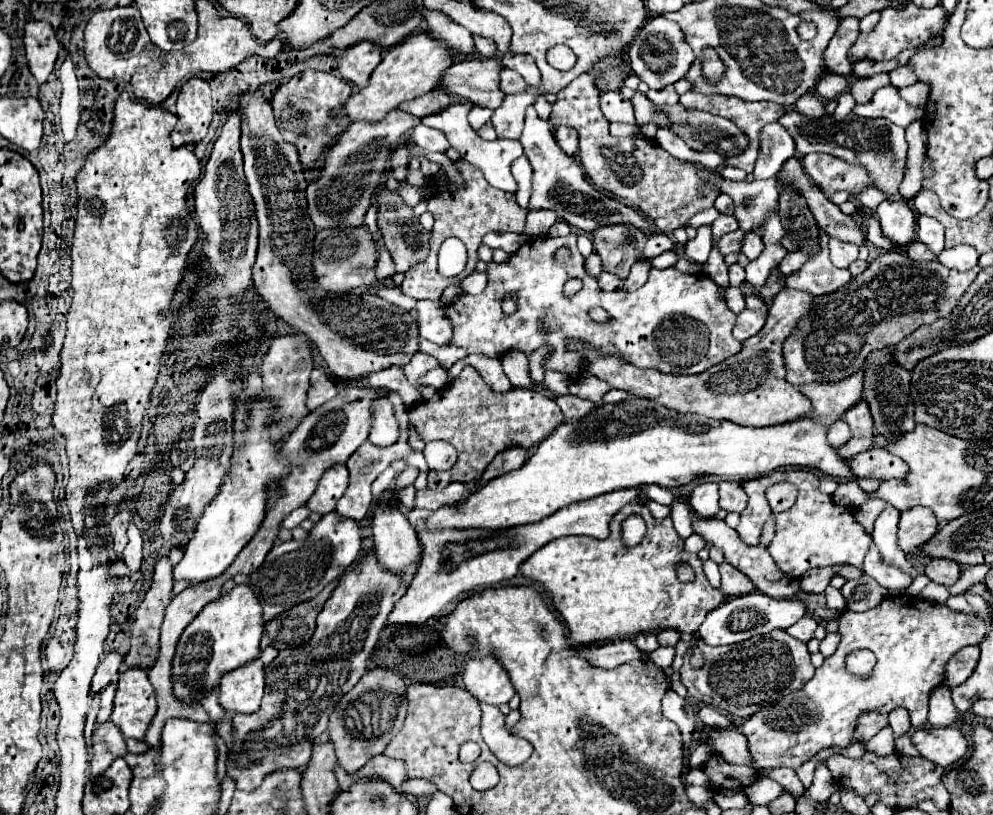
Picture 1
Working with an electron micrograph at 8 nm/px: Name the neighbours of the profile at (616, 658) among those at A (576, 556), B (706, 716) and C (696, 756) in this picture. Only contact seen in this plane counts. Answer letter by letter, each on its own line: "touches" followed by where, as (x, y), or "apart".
A: touches (607, 640)
B: apart
C: apart

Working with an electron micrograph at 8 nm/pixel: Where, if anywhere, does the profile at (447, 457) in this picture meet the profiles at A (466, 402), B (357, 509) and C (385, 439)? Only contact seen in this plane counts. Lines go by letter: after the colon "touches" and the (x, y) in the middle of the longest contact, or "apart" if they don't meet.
A: touches (455, 460)
B: touches (425, 460)
C: apart

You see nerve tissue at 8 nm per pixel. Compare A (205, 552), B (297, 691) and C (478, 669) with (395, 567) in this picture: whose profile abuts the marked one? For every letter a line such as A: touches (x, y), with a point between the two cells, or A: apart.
A: apart
B: touches (387, 570)
C: apart

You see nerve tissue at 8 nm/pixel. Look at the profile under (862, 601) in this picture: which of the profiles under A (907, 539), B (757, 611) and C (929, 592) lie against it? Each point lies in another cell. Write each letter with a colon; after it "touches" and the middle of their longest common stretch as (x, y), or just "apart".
A: apart
B: apart
C: apart

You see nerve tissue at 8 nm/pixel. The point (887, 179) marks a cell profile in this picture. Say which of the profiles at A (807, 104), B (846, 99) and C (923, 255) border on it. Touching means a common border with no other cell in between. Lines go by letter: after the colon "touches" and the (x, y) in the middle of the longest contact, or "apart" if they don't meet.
A: touches (809, 117)
B: touches (840, 119)
C: apart

